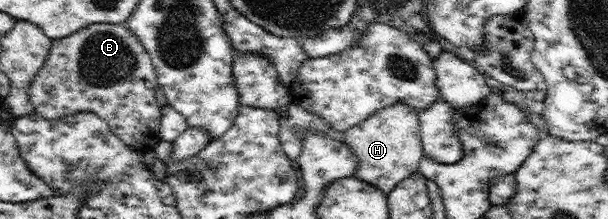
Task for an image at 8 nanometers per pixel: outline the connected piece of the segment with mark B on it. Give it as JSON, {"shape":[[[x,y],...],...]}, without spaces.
{"shape":[[[98,23],[89,24],[64,38],[53,39],[44,66],[31,80],[29,96],[35,112],[46,120],[62,120],[81,112],[94,113],[110,126],[123,143],[145,153],[154,150],[161,141],[159,119],[162,108],[155,98],[158,87],[150,56],[126,24]]]}

